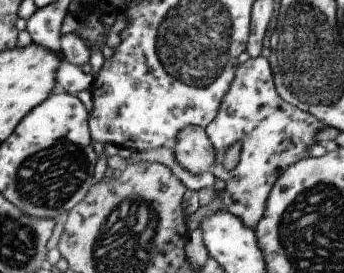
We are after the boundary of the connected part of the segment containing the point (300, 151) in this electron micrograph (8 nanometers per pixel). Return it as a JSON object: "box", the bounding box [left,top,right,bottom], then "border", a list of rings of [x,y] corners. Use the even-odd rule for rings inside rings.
{"box":[203,55,325,230],"border":[[[259,55],[237,64],[215,118],[203,128],[216,150],[208,170],[215,179],[225,182],[221,191],[222,207],[252,230],[265,210],[267,195],[277,177],[289,165],[309,157],[307,147],[317,143],[315,134],[325,126],[307,111],[281,100],[268,61]],[[233,142],[241,144],[239,160],[233,170],[227,171],[221,166],[221,161]]]}

